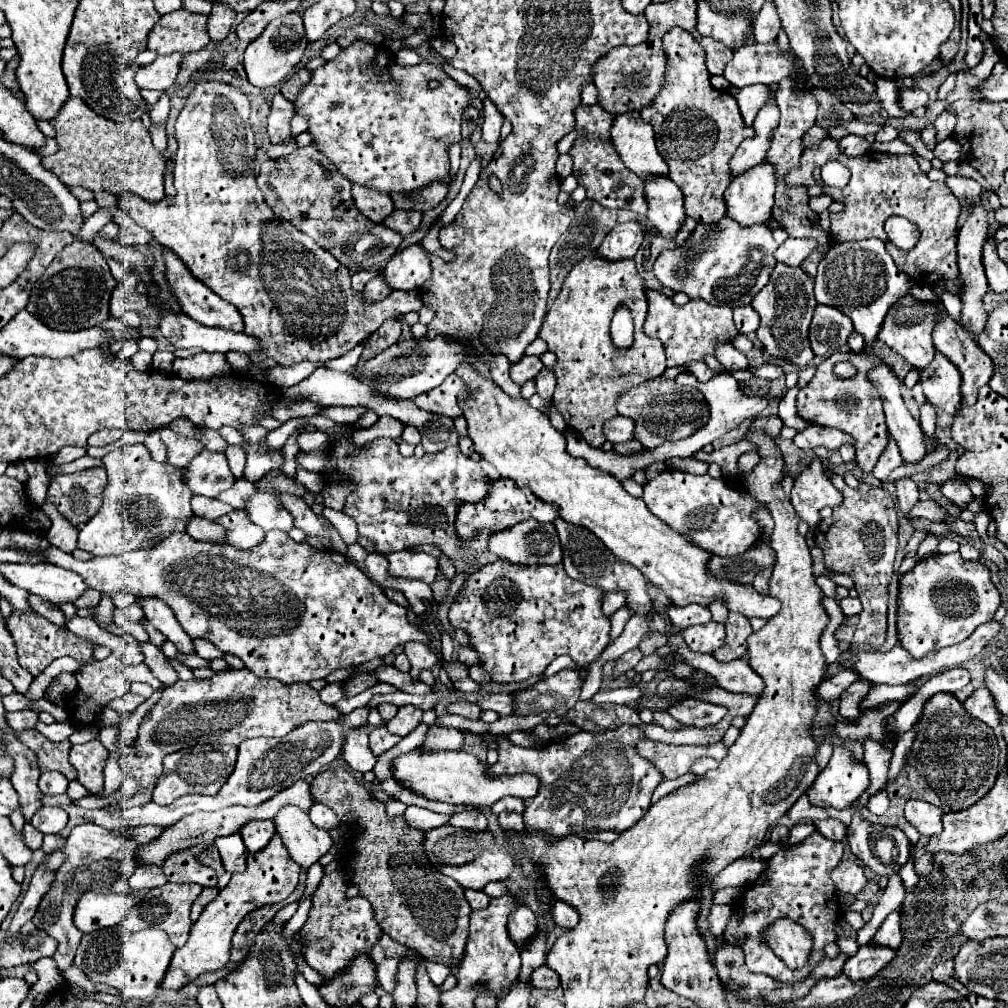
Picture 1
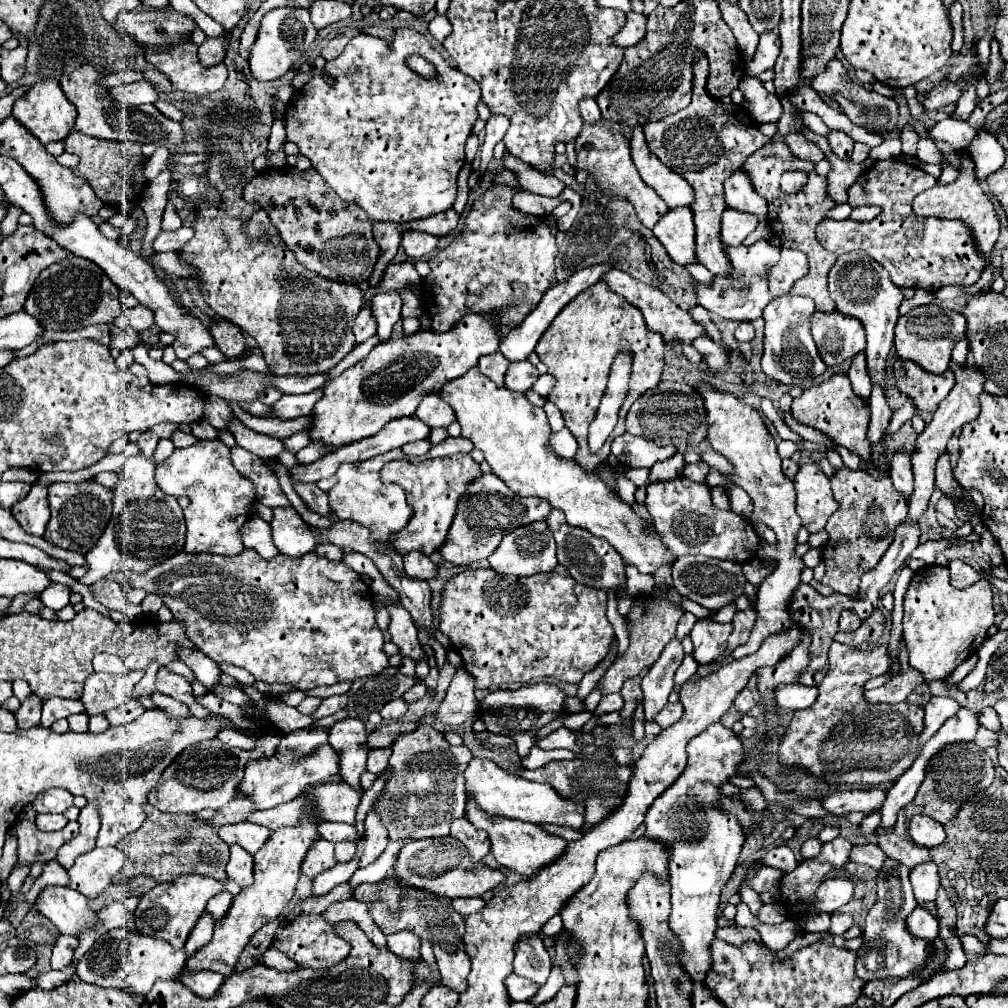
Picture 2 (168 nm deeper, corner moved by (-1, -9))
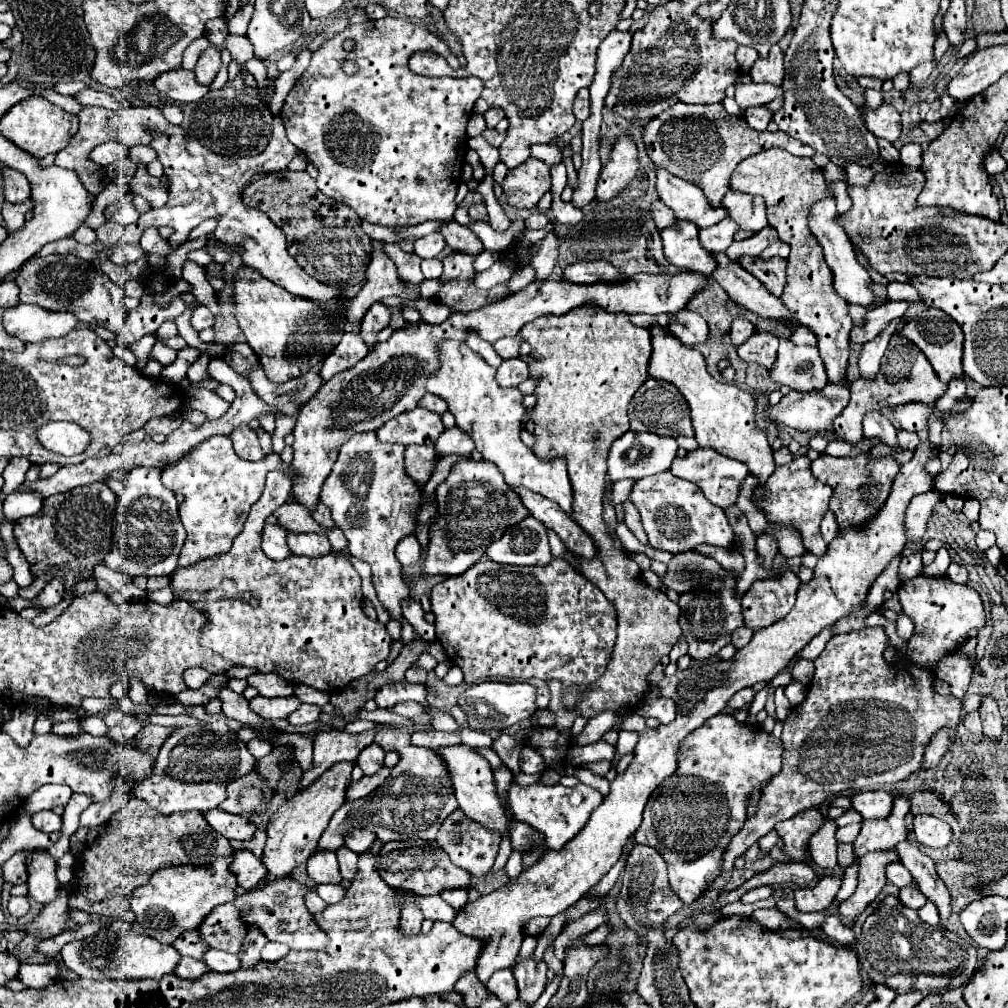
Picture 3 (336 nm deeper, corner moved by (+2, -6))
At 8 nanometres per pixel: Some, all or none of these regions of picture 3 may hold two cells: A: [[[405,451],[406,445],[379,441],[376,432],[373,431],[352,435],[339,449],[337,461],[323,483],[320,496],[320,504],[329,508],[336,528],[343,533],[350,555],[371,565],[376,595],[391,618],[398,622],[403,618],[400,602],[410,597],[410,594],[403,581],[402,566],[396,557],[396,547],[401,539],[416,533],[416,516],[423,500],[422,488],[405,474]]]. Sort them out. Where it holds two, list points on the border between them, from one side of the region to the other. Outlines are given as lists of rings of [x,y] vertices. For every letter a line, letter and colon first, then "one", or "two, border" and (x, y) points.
A: one

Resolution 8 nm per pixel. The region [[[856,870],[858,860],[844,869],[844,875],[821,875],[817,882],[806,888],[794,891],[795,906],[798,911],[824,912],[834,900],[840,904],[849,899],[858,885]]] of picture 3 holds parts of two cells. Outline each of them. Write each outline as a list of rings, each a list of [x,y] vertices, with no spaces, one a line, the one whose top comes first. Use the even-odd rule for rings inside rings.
[[[857,859],[853,862],[852,865],[844,869],[844,879],[842,879],[842,885],[837,892],[837,896],[835,896],[835,900],[840,904],[853,895],[856,885],[858,885],[856,870],[858,870]]]
[[[821,875],[817,882],[806,888],[794,891],[795,906],[798,911],[824,912],[835,900],[842,885],[843,875]]]

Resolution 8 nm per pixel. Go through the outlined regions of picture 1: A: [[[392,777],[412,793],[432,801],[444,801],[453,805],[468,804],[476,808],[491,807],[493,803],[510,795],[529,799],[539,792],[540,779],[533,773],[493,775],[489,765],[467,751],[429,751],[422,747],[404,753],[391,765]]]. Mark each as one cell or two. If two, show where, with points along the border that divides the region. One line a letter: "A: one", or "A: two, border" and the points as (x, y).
A: one

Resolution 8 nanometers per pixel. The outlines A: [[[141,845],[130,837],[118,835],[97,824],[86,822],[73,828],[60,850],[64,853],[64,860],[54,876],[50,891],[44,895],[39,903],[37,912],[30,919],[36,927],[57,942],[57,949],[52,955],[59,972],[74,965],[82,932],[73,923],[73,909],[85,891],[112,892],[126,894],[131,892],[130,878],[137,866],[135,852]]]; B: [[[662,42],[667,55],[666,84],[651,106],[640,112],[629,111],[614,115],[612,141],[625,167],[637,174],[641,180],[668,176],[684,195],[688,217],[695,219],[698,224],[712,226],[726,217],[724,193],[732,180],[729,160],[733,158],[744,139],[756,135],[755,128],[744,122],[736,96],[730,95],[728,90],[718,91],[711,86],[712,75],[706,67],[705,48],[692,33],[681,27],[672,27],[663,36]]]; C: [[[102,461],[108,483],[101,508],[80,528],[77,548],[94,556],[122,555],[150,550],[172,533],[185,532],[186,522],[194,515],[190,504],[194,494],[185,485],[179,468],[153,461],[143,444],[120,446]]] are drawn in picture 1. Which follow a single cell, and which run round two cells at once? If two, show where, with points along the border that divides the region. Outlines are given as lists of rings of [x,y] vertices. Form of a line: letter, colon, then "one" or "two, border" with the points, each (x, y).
A: one
B: two, border (640, 112), (640, 116), (652, 128), (656, 148), (668, 167), (669, 175)
C: one

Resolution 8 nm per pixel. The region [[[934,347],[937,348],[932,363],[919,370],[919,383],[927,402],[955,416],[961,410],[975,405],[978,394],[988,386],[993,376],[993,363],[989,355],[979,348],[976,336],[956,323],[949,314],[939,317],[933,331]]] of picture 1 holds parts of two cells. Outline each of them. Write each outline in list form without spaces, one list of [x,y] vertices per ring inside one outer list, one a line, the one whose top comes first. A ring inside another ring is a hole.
[[[949,314],[939,317],[932,336],[934,347],[942,355],[945,355],[946,359],[949,359],[949,362],[953,363],[954,367],[957,367],[958,374],[961,374],[960,395],[962,397],[962,408],[966,409],[975,405],[980,390],[984,386],[988,386],[989,380],[993,376],[994,367],[989,355],[979,348],[976,336],[964,329],[961,324],[956,323]]]
[[[938,350],[932,363],[919,370],[919,383],[927,402],[955,416],[962,408],[961,374]]]

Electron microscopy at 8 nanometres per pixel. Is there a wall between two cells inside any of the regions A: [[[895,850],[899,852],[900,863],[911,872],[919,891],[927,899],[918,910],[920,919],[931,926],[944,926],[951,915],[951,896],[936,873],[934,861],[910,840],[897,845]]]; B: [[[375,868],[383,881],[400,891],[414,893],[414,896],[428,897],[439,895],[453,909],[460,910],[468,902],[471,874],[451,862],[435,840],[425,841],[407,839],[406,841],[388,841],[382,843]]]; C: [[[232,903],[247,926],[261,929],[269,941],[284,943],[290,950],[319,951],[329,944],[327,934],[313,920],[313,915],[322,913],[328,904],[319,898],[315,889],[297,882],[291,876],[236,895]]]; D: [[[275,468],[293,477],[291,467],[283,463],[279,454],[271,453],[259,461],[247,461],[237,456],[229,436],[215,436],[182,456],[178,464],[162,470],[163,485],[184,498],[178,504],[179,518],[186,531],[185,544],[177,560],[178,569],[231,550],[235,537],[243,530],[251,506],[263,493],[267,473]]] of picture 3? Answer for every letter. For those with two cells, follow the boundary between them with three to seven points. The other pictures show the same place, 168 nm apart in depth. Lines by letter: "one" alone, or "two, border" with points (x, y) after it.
A: two, border (927, 899), (929, 898), (936, 906), (940, 924)
B: two, border (467, 888), (444, 888), (437, 893)
C: two, border (313, 889), (303, 898), (306, 907), (313, 914)
D: one

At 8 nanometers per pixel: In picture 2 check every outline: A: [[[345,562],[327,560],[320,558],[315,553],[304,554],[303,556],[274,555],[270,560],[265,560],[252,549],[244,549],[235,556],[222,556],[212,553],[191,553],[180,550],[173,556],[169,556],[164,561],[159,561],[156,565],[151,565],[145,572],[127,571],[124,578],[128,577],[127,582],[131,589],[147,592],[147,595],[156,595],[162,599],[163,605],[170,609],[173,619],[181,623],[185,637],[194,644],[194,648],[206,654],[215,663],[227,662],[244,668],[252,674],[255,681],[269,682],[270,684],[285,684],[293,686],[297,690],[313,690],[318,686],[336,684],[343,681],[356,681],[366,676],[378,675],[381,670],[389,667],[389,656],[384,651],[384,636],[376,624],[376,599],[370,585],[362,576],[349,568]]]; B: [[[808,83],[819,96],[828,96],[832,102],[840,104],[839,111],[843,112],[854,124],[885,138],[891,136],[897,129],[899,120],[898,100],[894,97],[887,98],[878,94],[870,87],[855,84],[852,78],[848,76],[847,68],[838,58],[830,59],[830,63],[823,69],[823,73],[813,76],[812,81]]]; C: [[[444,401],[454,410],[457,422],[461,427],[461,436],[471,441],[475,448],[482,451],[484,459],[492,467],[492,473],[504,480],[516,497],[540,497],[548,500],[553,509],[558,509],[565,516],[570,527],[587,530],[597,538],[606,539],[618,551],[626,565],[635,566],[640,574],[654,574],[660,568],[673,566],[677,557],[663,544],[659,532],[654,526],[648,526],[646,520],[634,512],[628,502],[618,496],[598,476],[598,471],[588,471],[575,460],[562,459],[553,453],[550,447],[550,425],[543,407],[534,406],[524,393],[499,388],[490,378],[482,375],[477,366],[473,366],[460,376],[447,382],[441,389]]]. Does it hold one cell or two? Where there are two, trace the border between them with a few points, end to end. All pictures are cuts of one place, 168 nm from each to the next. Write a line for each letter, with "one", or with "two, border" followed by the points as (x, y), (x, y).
A: one
B: one
C: one

